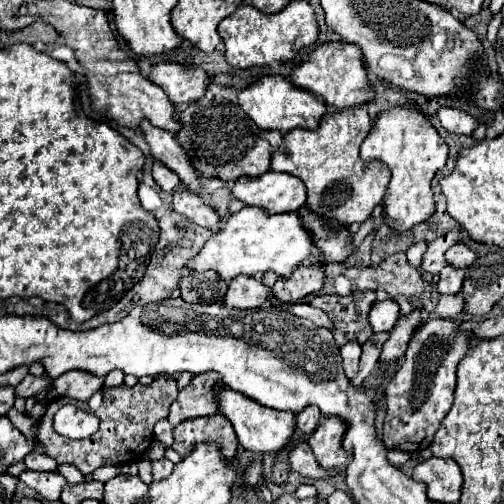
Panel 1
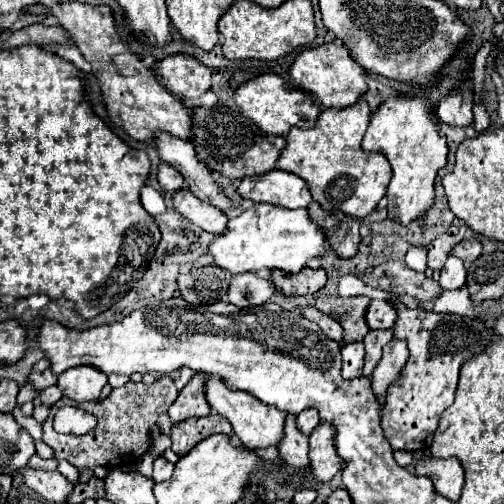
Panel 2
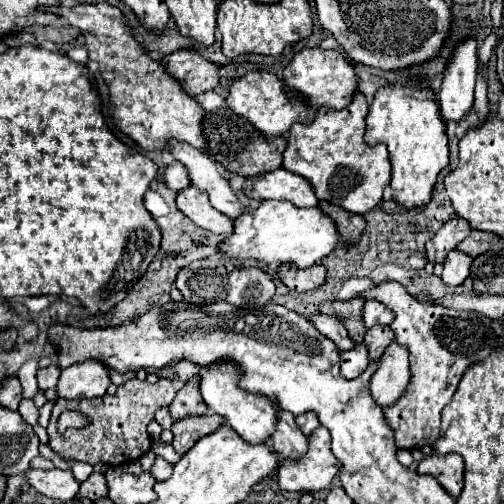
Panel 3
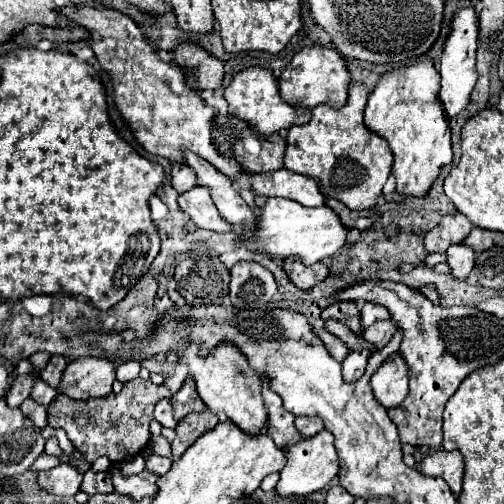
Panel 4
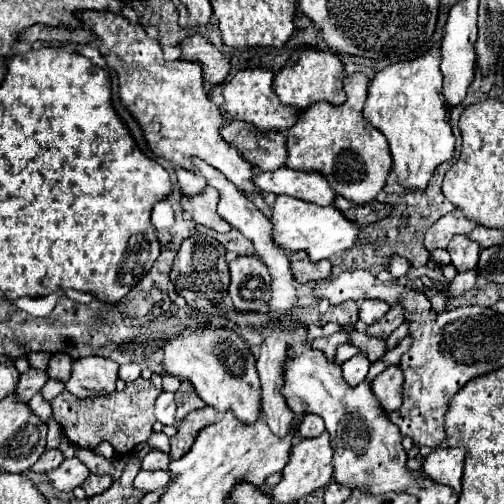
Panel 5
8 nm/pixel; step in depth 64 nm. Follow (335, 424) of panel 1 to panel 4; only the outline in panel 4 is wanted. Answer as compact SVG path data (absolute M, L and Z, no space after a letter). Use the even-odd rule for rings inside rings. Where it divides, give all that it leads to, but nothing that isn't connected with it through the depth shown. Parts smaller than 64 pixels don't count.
M322 430L312 438L300 440L286 452L286 466L284 470L280 470L276 492L280 496L308 496L312 492L324 490L336 474L338 474L338 456L334 450L334 436L328 430Z

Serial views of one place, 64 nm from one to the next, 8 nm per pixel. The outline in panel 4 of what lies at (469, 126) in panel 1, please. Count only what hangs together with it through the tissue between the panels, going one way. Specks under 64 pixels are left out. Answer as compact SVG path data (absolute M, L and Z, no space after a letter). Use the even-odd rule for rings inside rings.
M462 8L454 14L452 20L452 32L444 44L444 54L442 54L442 64L440 64L440 76L442 76L442 88L440 88L440 102L448 114L448 118L460 114L468 102L470 94L476 84L476 46L478 46L478 24L476 24L476 14L474 8Z

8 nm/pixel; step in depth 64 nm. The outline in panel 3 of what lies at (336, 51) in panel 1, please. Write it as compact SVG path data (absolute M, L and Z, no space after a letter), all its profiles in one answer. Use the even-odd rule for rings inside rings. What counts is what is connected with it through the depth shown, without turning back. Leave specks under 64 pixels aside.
M304 48L284 68L284 84L292 88L296 94L300 94L314 108L320 108L320 106L328 106L336 110L346 108L352 102L354 94L358 92L358 82L360 80L352 68L352 62L338 48L332 48L332 50Z

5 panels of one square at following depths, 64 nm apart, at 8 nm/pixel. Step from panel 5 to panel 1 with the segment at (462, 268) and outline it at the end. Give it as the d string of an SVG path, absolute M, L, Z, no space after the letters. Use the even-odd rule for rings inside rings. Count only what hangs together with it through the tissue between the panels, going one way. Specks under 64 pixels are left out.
M446 266L438 276L440 276L436 284L438 294L458 294L462 290L462 276L464 276L462 270Z

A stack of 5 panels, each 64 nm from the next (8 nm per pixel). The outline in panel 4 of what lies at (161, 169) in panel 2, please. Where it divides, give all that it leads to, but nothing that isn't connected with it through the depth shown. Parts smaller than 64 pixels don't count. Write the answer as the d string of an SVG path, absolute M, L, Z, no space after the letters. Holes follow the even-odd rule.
M172 162L172 186L182 194L188 188L196 186L196 176L192 176L192 168L182 162Z

